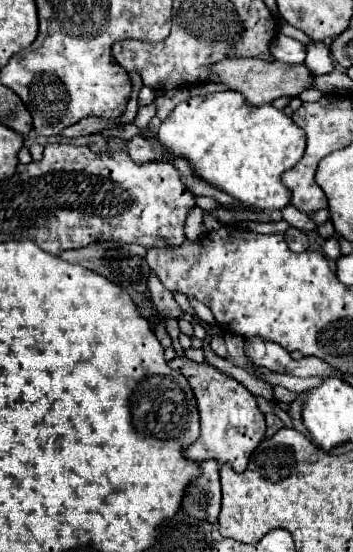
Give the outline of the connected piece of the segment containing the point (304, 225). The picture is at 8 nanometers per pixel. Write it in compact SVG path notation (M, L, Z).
M287 205L287 207L283 209L283 219L285 219L289 225L293 225L293 227L297 227L297 229L301 229L301 231L313 231L313 229L317 227L315 221L313 221L309 215L297 211L293 205Z

